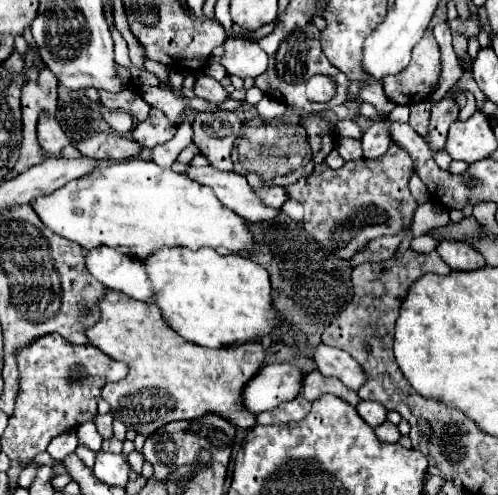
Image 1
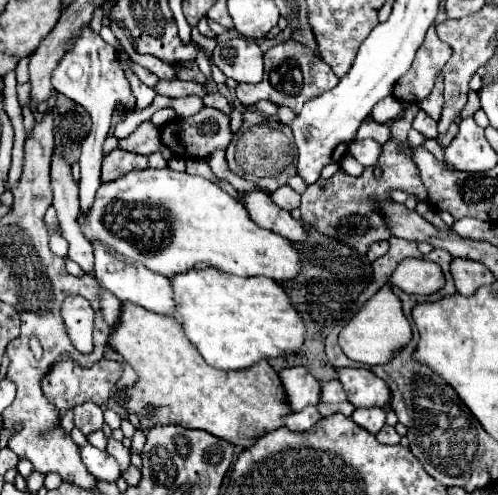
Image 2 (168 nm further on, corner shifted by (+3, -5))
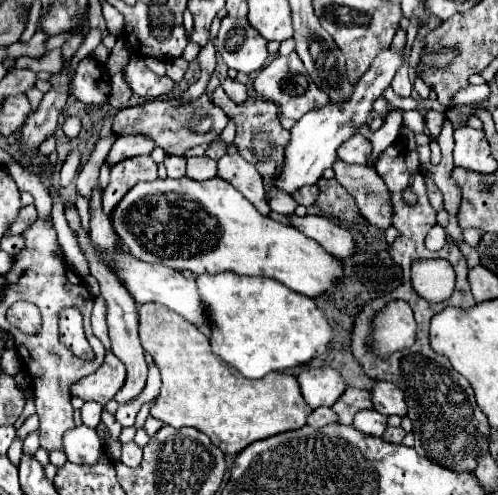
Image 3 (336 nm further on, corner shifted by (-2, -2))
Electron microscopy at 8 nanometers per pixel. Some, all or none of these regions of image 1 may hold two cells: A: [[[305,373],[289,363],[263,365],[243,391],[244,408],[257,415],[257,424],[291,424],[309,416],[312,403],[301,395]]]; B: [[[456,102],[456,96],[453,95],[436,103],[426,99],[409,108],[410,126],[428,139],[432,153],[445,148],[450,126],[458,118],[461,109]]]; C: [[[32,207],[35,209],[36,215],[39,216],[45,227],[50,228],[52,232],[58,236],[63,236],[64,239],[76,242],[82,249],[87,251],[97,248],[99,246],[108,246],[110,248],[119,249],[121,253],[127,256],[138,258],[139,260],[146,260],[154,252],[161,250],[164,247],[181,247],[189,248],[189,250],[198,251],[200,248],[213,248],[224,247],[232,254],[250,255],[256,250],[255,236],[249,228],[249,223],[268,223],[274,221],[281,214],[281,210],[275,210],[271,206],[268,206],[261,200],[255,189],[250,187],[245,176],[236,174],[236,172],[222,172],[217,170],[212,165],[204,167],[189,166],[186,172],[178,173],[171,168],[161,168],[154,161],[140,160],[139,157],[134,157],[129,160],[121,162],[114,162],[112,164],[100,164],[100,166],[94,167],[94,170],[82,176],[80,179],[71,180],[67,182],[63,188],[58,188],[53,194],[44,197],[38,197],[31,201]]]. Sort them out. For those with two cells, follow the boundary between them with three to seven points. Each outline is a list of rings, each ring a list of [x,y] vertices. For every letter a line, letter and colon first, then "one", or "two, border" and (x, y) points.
A: two, border (300, 395), (294, 399), (283, 401), (272, 409), (265, 409), (256, 414)
B: two, border (433, 103), (428, 120), (428, 138)
C: two, border (186, 171), (194, 179), (206, 184), (218, 199), (249, 222)

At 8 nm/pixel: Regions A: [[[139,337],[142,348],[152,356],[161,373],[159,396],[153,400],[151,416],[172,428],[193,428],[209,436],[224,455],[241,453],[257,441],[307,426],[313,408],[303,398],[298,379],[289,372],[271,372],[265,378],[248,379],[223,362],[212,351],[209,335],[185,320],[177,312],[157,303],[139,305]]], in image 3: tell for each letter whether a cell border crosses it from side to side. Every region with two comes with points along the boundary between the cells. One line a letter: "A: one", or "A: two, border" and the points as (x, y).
A: one

